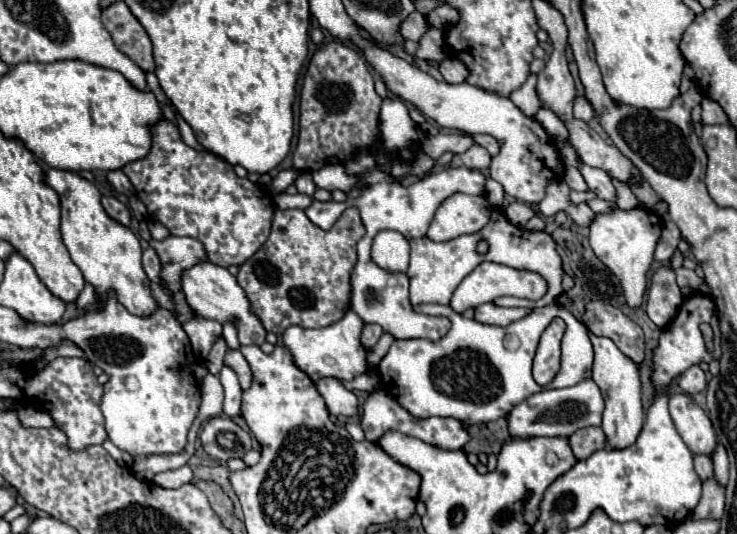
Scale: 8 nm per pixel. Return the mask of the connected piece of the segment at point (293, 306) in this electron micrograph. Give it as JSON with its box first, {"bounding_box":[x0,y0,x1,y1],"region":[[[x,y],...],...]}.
{"bounding_box":[237,208,365,336],"region":[[[347,208],[329,230],[313,226],[303,210],[275,210],[267,242],[241,264],[237,274],[263,326],[281,336],[291,324],[323,328],[341,320],[351,306],[349,278],[357,262],[355,246],[363,236],[365,226],[357,208]]]}

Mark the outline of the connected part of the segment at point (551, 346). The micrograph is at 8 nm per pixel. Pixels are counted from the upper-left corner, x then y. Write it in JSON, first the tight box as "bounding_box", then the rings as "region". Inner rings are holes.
{"bounding_box":[533,318,565,386],"region":[[[553,318],[551,324],[541,334],[535,358],[533,358],[533,380],[539,386],[549,384],[559,372],[561,358],[561,338],[565,332],[565,322],[561,318]]]}

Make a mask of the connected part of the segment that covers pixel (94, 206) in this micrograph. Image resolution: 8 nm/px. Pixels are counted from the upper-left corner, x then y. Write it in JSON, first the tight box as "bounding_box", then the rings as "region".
{"bounding_box":[43,168,157,316],"region":[[[49,168],[43,174],[45,184],[51,186],[61,200],[61,238],[67,246],[71,260],[81,270],[85,282],[95,286],[99,296],[107,290],[117,292],[117,300],[137,316],[149,316],[157,310],[157,302],[149,290],[149,278],[141,266],[141,244],[139,238],[117,220],[109,218],[101,206],[101,194],[89,180],[77,172]]]}

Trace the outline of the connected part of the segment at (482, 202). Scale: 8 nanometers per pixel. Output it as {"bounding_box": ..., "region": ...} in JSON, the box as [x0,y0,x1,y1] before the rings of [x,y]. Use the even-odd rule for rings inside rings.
{"bounding_box":[427,194,491,242],"region":[[[453,194],[445,200],[427,232],[427,238],[435,242],[447,242],[461,234],[475,234],[481,230],[491,216],[491,204],[485,196]]]}

